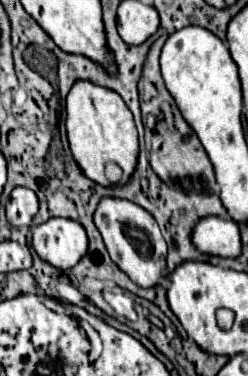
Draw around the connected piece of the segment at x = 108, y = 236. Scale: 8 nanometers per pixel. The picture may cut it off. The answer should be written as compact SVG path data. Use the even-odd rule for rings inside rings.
M105 196L97 204L95 210L95 226L103 236L103 242L107 246L107 252L111 260L139 286L149 288L159 284L161 272L165 268L165 256L167 256L167 244L161 236L161 230L155 222L155 218L143 210L141 206L125 200L125 198L113 198Z

